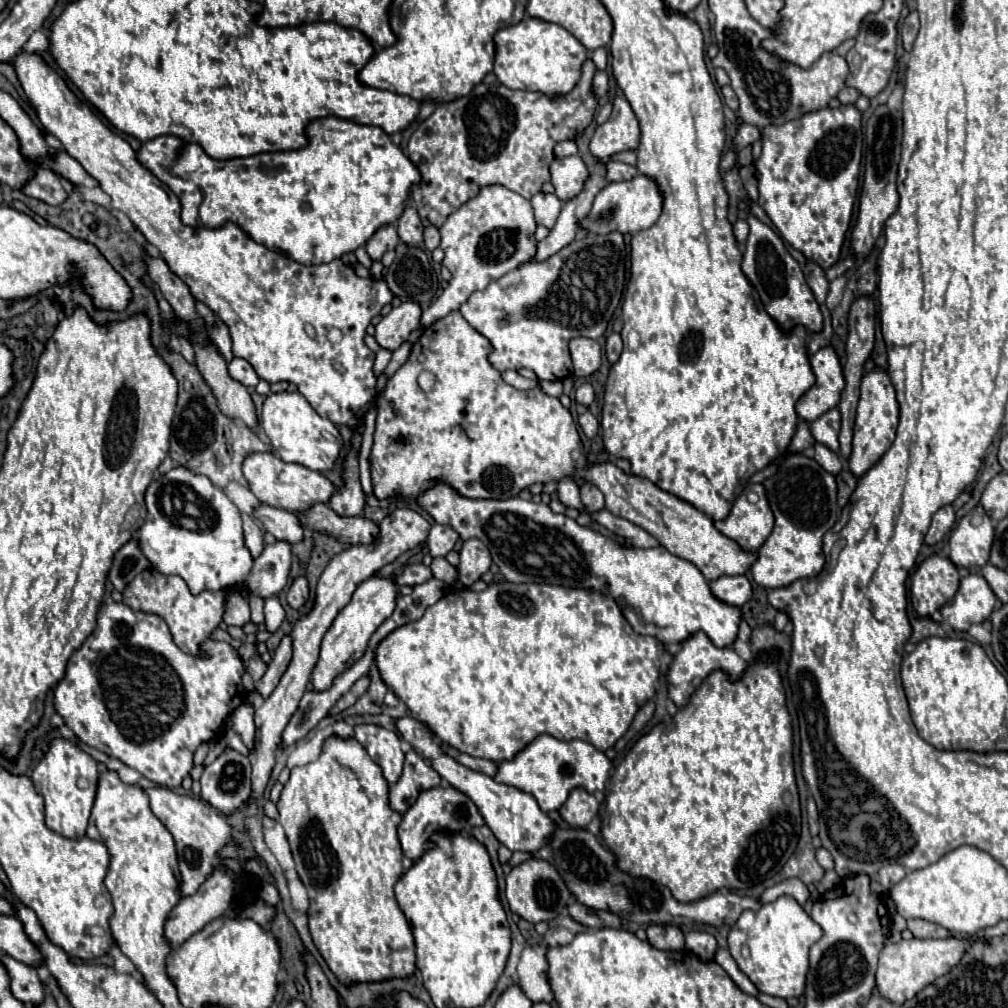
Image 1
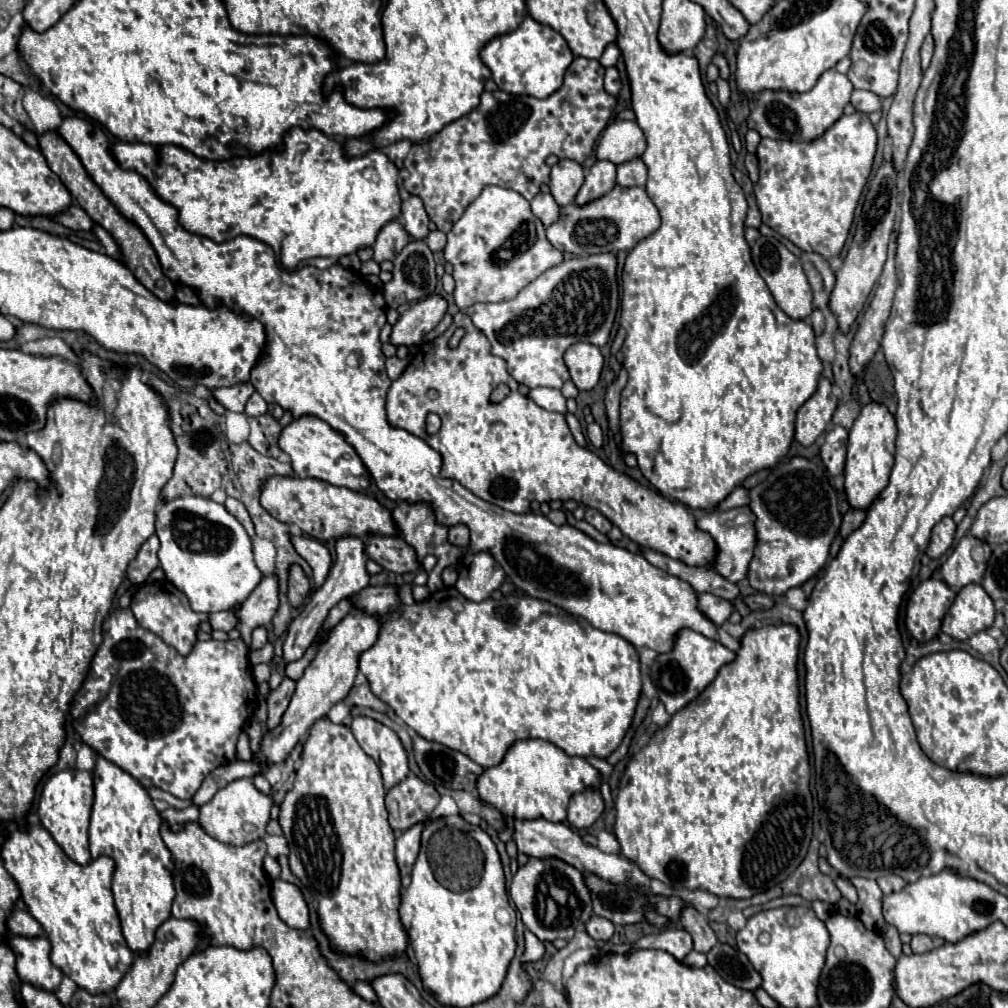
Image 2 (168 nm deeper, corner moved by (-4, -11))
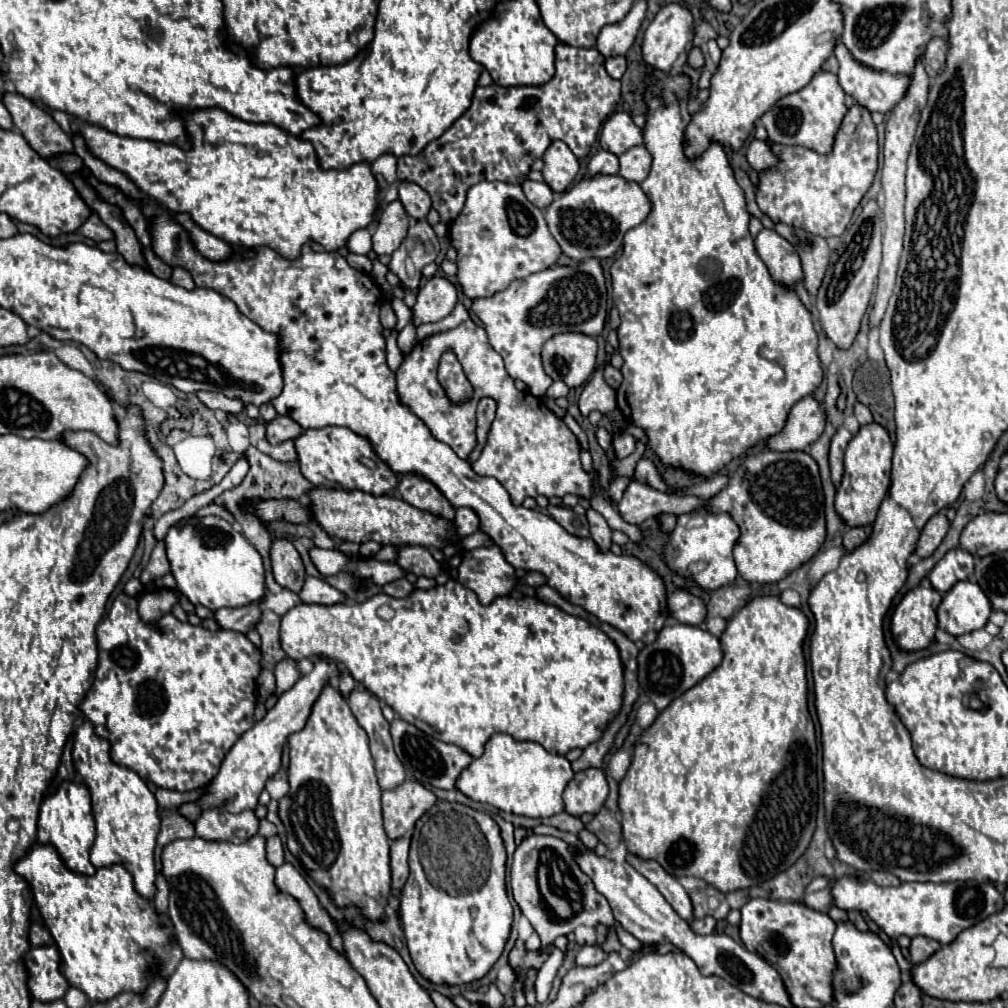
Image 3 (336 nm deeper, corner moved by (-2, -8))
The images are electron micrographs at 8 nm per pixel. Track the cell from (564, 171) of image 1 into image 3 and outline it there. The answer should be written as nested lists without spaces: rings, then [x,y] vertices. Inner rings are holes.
[[[552,141],[542,155],[542,161],[544,183],[556,193],[566,191],[578,173],[578,159],[568,145],[564,141]]]

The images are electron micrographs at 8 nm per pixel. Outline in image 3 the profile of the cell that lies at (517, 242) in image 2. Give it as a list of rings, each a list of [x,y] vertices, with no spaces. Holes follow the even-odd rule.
[[[480,181],[468,189],[466,205],[460,215],[450,225],[450,239],[458,251],[458,283],[466,297],[492,297],[504,291],[514,279],[522,279],[536,271],[544,271],[552,267],[560,257],[560,247],[556,239],[550,235],[542,209],[532,205],[520,185],[502,183],[502,181]]]

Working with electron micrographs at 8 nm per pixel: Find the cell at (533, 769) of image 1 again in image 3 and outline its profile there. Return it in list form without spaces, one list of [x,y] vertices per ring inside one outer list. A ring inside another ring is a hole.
[[[494,733],[484,753],[472,759],[456,779],[456,789],[478,803],[494,805],[500,811],[526,817],[552,817],[564,811],[562,791],[574,777],[570,763],[562,755],[548,753],[542,745],[532,741],[516,741],[506,733]]]

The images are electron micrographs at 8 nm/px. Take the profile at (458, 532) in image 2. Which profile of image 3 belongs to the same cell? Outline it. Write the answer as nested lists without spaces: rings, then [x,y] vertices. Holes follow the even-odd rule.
[[[460,507],[460,509],[456,509],[454,525],[456,525],[456,529],[458,529],[458,535],[460,535],[460,537],[466,537],[466,535],[472,535],[474,531],[480,529],[480,517],[476,515],[474,509],[470,509],[470,507]]]

